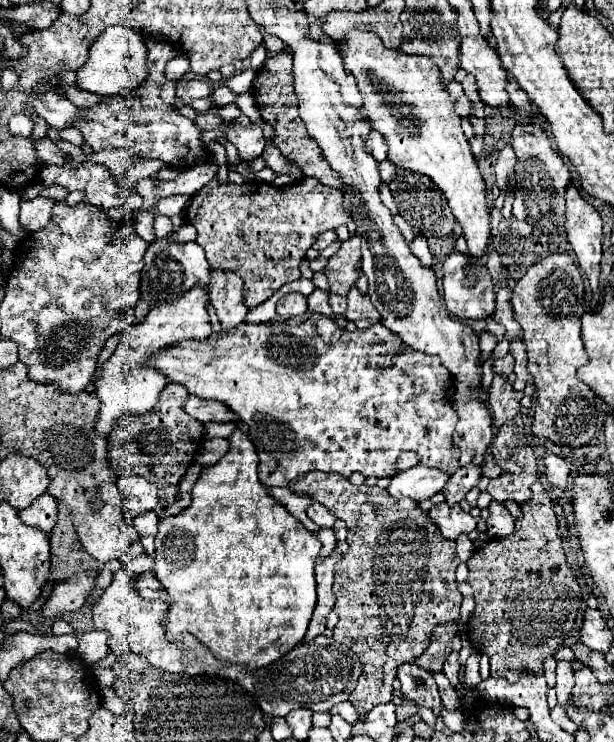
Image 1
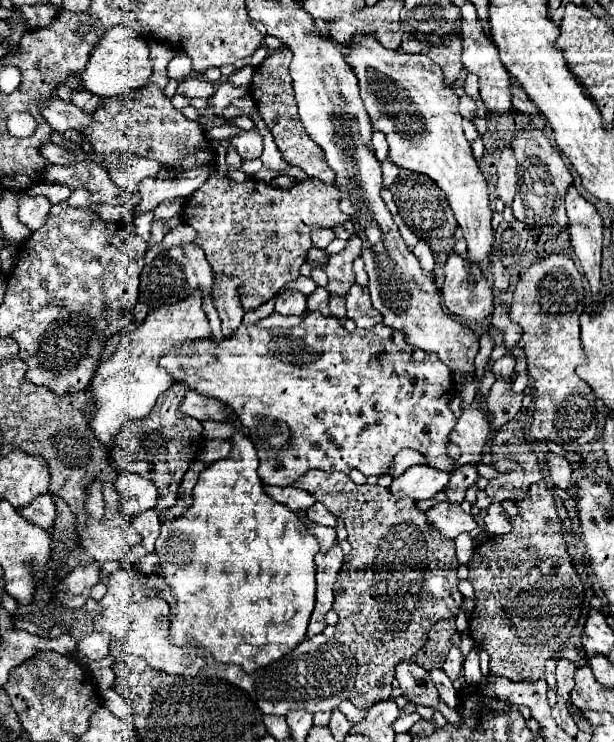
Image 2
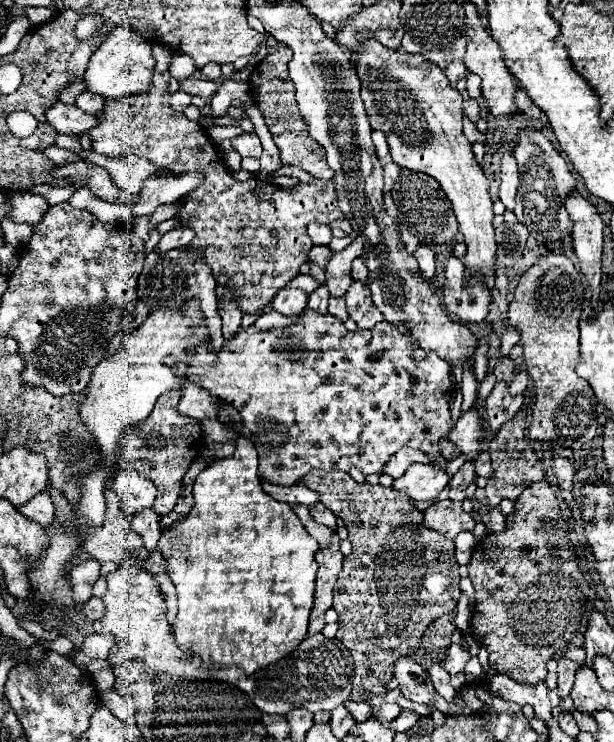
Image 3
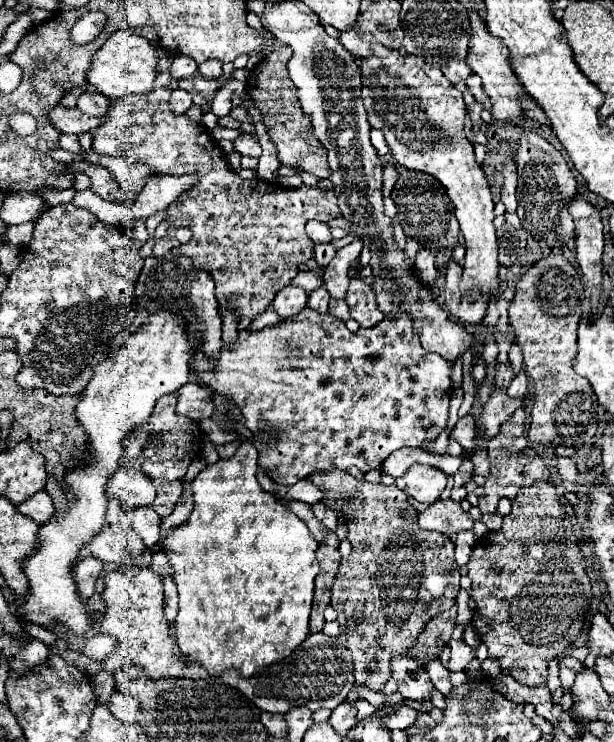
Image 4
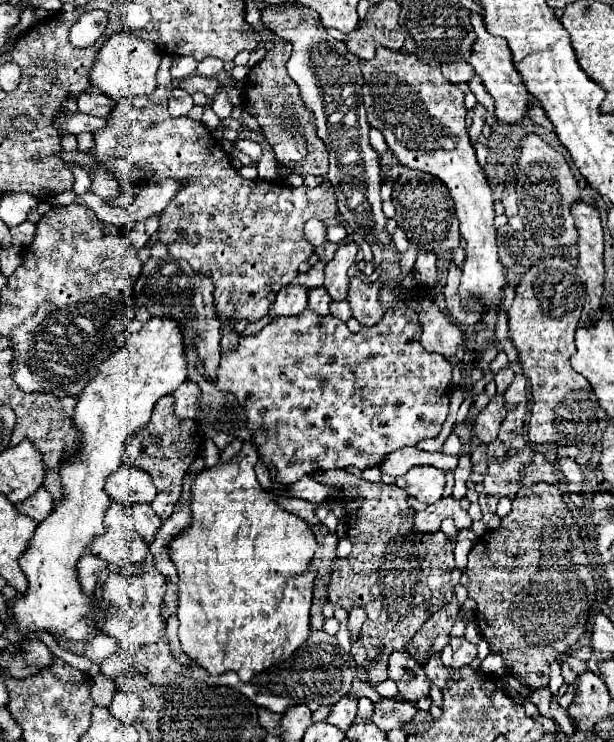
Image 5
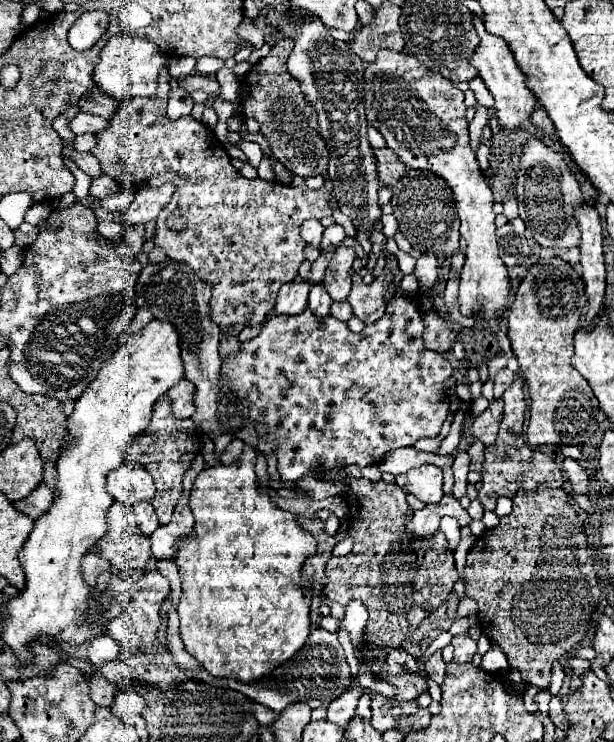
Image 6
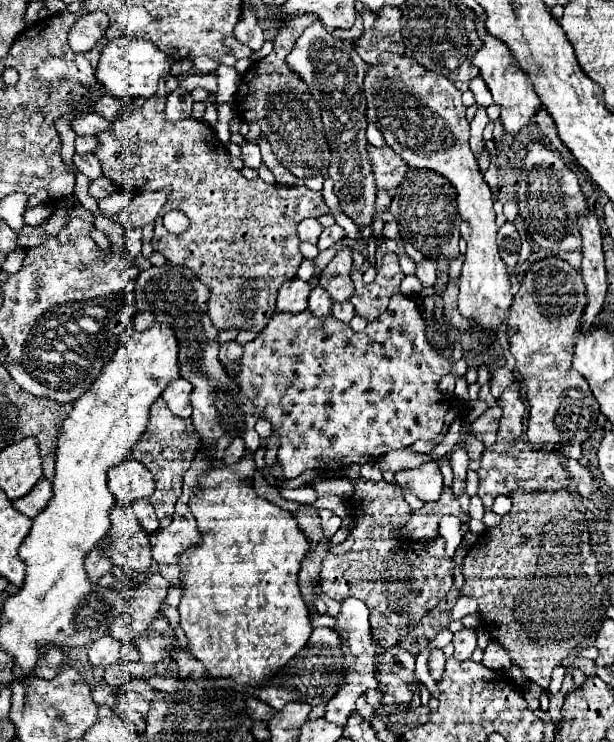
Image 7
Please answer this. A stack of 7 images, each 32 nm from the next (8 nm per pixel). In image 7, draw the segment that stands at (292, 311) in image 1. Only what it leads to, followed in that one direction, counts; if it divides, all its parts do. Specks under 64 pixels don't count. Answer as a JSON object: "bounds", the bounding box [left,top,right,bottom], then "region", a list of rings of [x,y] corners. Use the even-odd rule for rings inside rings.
{"bounds":[276,278,312,314],"region":[[[300,278],[288,280],[280,286],[278,290],[278,300],[276,300],[276,312],[288,312],[288,314],[298,314],[308,308],[308,294],[312,290],[310,282],[304,282]]]}

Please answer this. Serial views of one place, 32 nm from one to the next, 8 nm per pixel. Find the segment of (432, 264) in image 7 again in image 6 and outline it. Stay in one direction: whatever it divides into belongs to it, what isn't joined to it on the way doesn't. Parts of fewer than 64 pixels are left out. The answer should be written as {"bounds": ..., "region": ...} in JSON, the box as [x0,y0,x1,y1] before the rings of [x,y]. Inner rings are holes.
{"bounds":[414,254,436,290],"region":[[[422,254],[416,262],[416,268],[414,268],[414,276],[418,278],[420,282],[420,288],[422,290],[430,290],[436,282],[436,256],[434,254]]]}

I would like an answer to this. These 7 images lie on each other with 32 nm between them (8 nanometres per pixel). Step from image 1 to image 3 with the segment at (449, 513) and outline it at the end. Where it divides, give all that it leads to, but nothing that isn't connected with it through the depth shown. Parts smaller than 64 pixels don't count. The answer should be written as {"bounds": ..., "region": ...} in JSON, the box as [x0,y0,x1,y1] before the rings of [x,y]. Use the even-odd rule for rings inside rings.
{"bounds":[424,500,476,538],"region":[[[442,500],[424,512],[424,526],[444,534],[446,538],[456,538],[456,534],[464,530],[470,532],[476,526],[476,522],[470,514],[462,510],[460,502],[454,504],[450,500]]]}

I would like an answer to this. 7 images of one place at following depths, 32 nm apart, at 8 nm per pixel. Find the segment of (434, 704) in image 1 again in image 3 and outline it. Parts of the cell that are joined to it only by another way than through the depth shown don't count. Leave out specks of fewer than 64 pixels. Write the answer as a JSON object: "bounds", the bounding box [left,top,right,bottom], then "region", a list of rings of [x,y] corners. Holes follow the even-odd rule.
{"bounds":[394,658,436,704],"region":[[[400,658],[400,662],[396,662],[394,678],[398,680],[400,690],[408,700],[418,704],[434,704],[436,690],[432,680],[428,678],[428,672],[412,658]]]}

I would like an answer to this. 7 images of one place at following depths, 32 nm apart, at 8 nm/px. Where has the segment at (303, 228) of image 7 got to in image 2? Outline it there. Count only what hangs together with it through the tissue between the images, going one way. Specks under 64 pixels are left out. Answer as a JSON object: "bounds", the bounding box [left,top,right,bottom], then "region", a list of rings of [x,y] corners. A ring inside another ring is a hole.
{"bounds":[312,230,334,250],"region":[[[314,230],[312,232],[312,240],[314,240],[314,248],[324,250],[332,240],[334,240],[334,230]]]}

